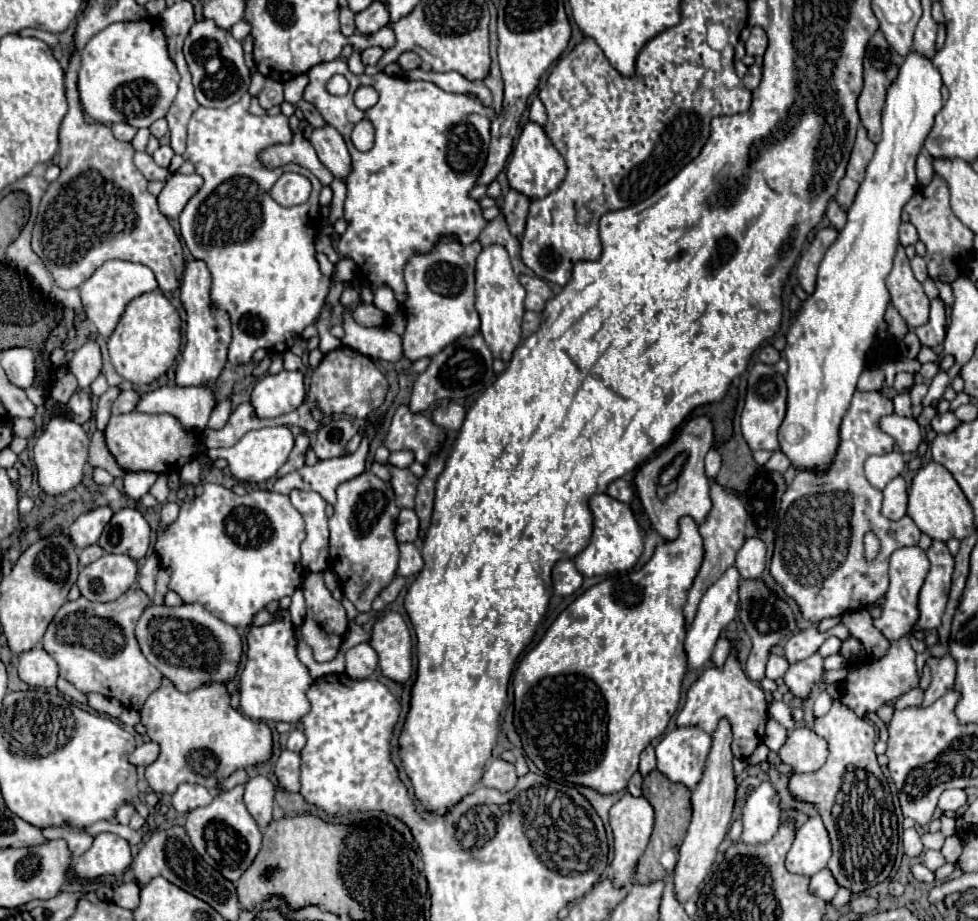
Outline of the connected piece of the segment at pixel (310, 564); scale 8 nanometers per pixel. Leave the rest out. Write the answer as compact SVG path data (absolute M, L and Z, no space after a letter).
M290 492L292 506L302 514L306 524L306 538L302 542L302 566L306 570L328 568L328 516L324 512L326 502L316 492Z

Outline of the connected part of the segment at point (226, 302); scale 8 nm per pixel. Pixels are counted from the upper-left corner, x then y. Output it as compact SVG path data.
M244 94L236 104L228 106L226 110L200 106L188 122L188 148L182 156L184 160L196 166L196 174L204 178L204 184L196 192L196 196L190 198L190 202L180 214L180 234L190 254L196 260L204 260L212 274L212 290L210 290L212 304L228 312L230 316L232 342L228 346L228 362L232 364L248 364L258 348L266 348L276 354L288 352L294 340L302 334L302 330L316 322L324 298L330 292L330 278L320 272L314 256L316 254L314 238L318 234L318 220L320 220L318 194L322 190L322 184L310 170L286 164L286 172L304 174L312 182L312 194L306 204L282 208L270 198L268 192L272 184L284 174L284 166L276 170L266 170L266 174L258 174L262 164L258 158L260 152L272 144L288 144L288 142L292 142L288 118L284 114L278 116L250 114L250 94Z

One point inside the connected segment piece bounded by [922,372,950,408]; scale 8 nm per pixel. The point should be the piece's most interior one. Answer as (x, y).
(941, 380)

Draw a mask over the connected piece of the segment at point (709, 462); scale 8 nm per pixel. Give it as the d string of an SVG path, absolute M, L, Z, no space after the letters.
M710 450L706 456L706 476L712 480L720 470L720 454L718 450Z

